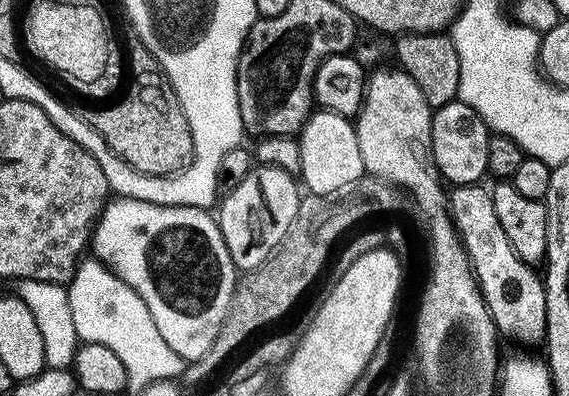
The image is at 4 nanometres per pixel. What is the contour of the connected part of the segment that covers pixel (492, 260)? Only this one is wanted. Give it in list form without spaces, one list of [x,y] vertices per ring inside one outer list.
[[[456,186],[450,192],[449,212],[452,221],[466,247],[480,293],[500,332],[504,336],[515,337],[521,343],[526,339],[531,343],[537,340],[540,342],[546,338],[548,319],[551,316],[551,311],[547,309],[549,294],[546,284],[542,276],[538,276],[538,272],[525,264],[513,251],[512,243],[494,210],[491,192],[484,187]]]

